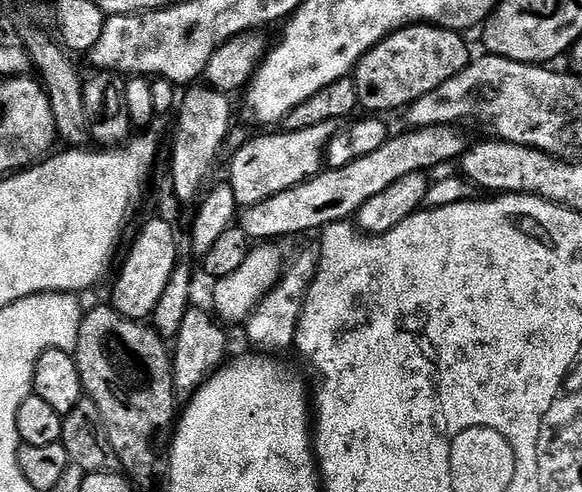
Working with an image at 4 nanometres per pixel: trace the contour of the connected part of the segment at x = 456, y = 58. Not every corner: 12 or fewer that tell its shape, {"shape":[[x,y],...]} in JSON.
{"shape":[[401,27],[354,68],[368,113],[407,108],[470,62],[465,36]]}

